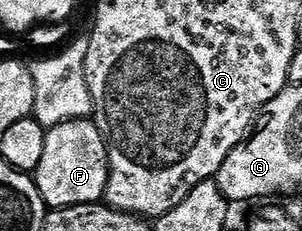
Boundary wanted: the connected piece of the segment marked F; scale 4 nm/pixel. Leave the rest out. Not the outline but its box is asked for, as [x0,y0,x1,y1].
[34,118,108,208]

